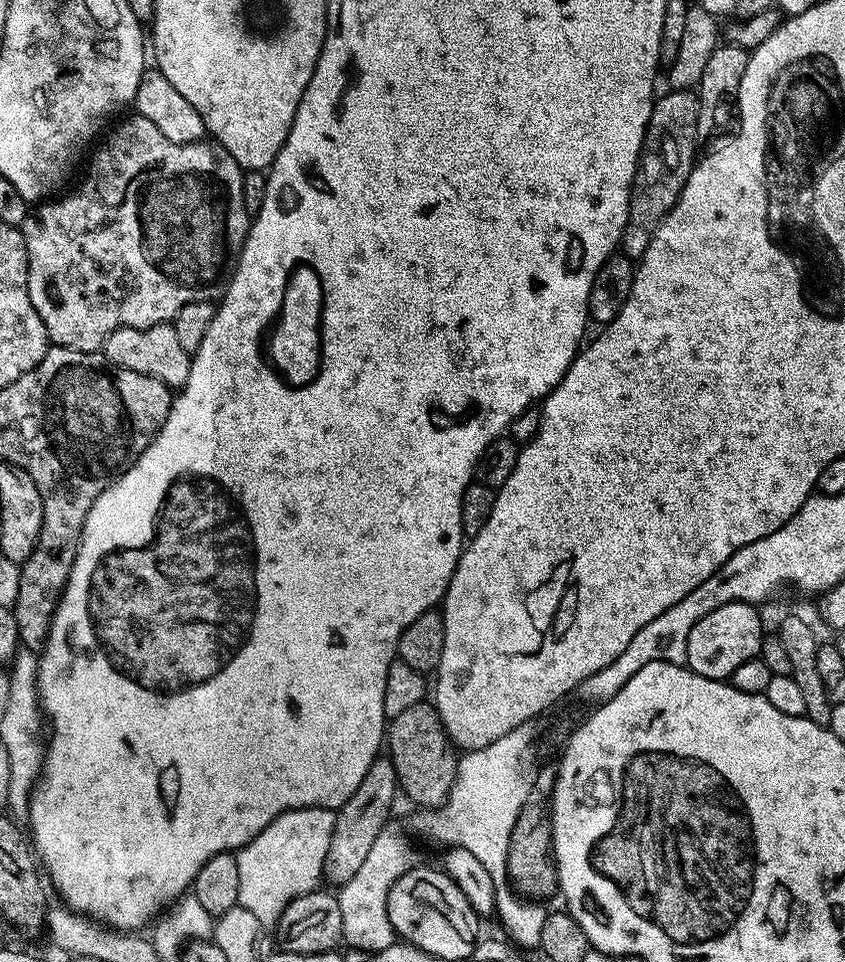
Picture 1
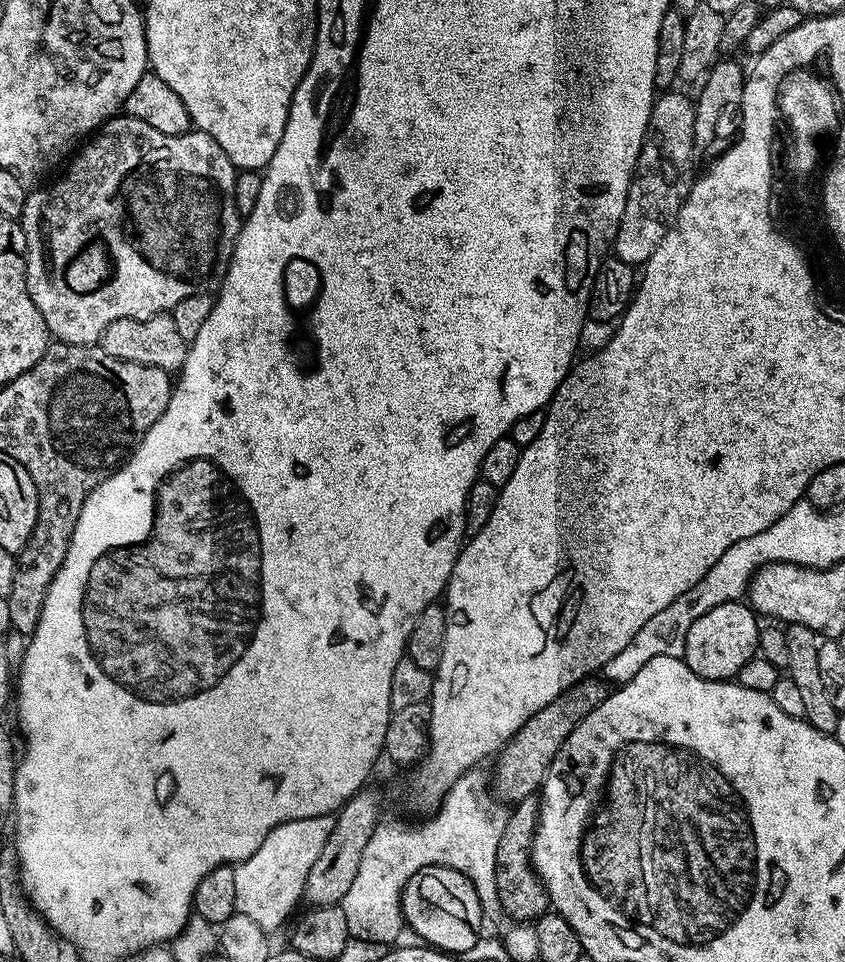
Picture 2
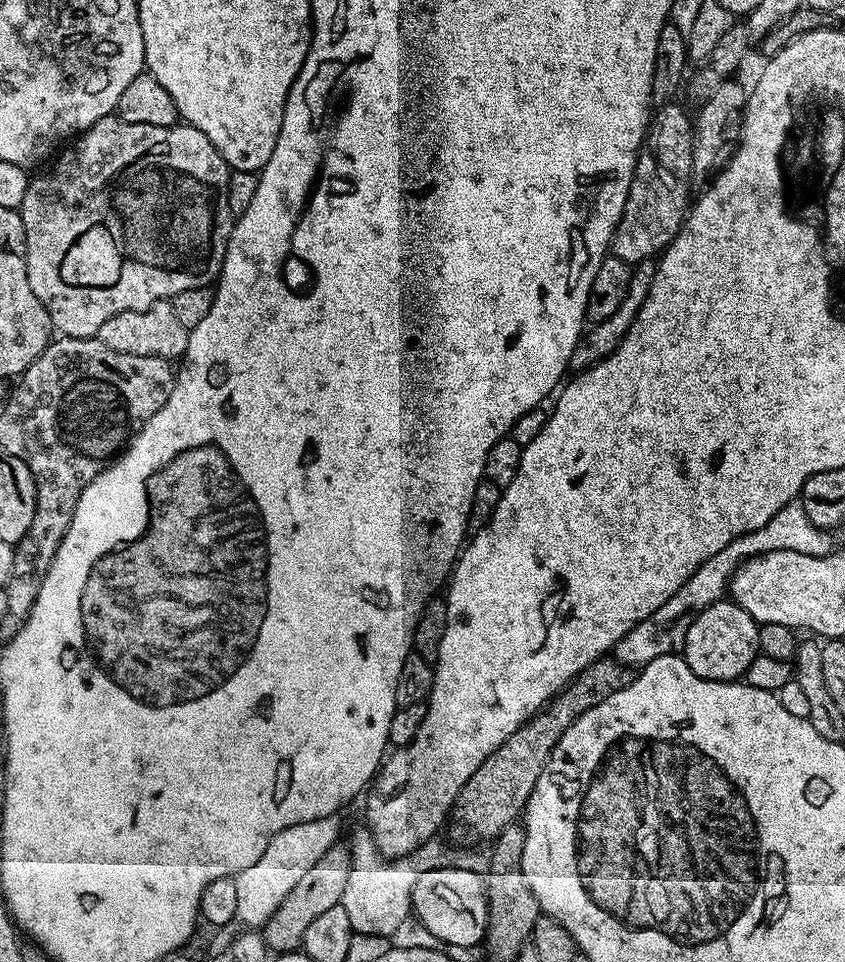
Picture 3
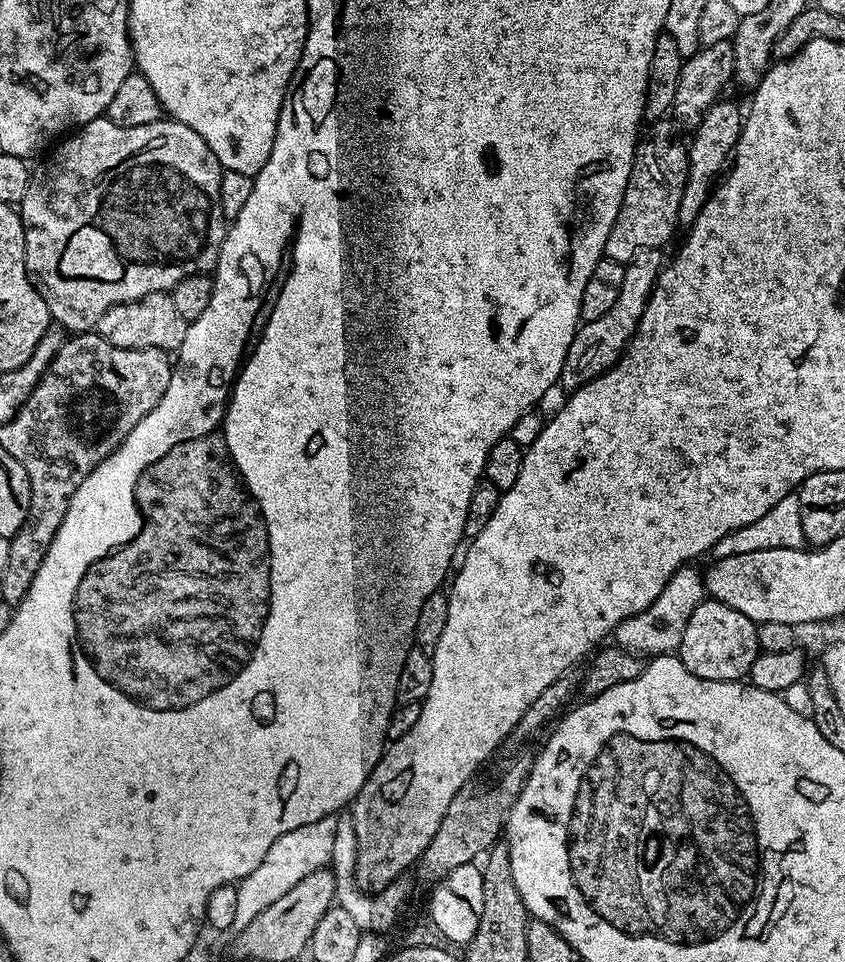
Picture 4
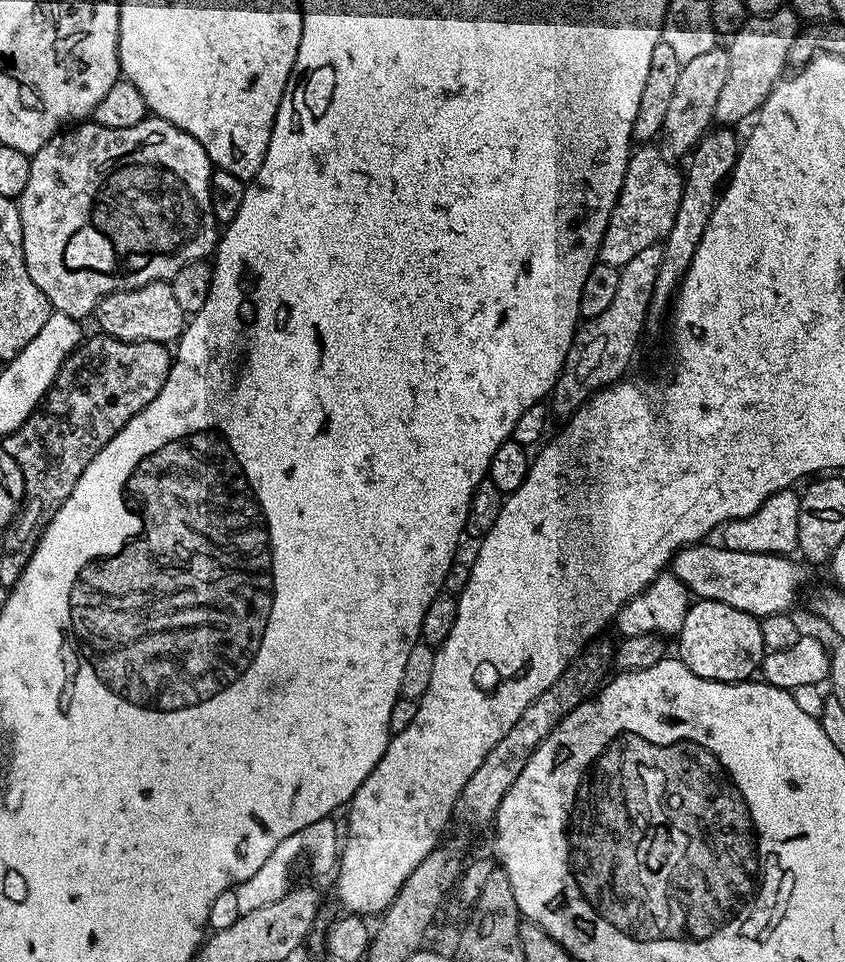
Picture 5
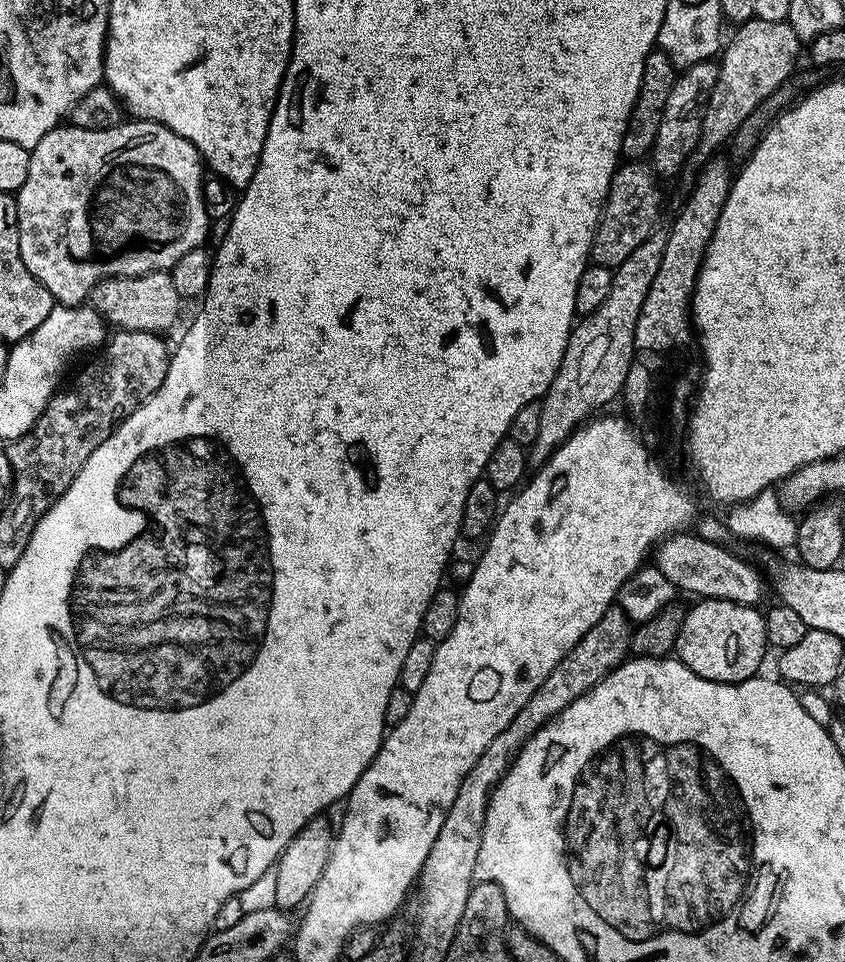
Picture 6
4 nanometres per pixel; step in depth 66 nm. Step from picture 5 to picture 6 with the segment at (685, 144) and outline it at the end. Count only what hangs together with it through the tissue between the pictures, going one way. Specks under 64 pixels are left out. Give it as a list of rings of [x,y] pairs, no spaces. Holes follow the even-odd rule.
[[[703,60],[694,66],[683,69],[674,82],[674,90],[670,90],[670,98],[666,98],[666,106],[662,110],[662,123],[658,125],[658,138],[654,138],[654,146],[650,153],[650,163],[657,177],[676,176],[684,168],[684,163],[691,158],[700,146],[702,134],[702,118],[708,105],[710,94],[714,90],[714,82],[718,82],[719,63]]]

